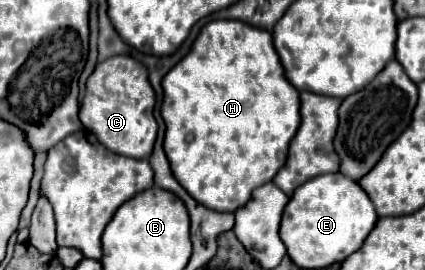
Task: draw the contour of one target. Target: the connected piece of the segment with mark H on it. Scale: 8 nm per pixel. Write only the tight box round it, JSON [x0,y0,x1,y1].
[161,20,301,211]

